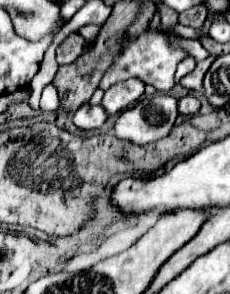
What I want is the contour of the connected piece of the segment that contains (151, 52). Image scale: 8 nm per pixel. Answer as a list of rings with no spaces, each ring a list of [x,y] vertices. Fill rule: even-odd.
[[[144,31],[138,37],[124,39],[120,57],[114,59],[114,63],[106,69],[106,73],[102,75],[98,87],[106,91],[106,89],[110,89],[112,85],[116,85],[120,81],[126,81],[130,77],[136,77],[142,83],[156,87],[158,91],[170,91],[174,87],[176,67],[186,57],[188,57],[188,53],[184,49],[180,49],[180,47],[172,47],[170,41],[168,41],[168,37],[164,33],[160,33],[160,31],[154,31],[154,33],[152,31]]]

